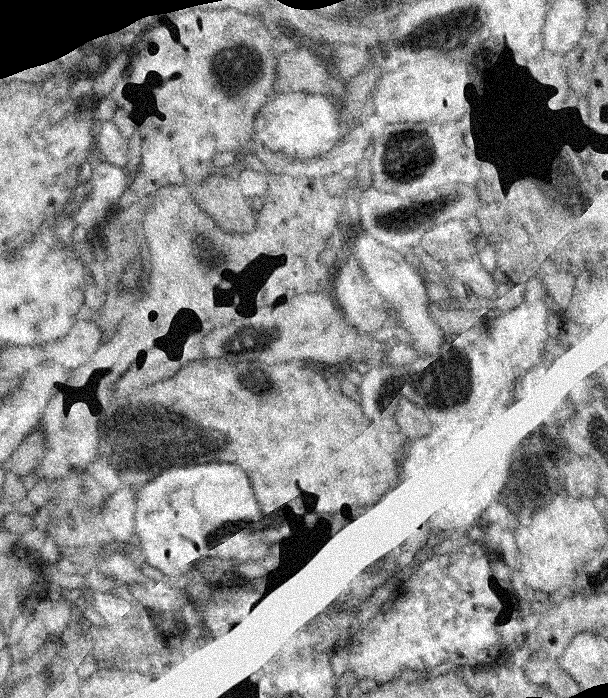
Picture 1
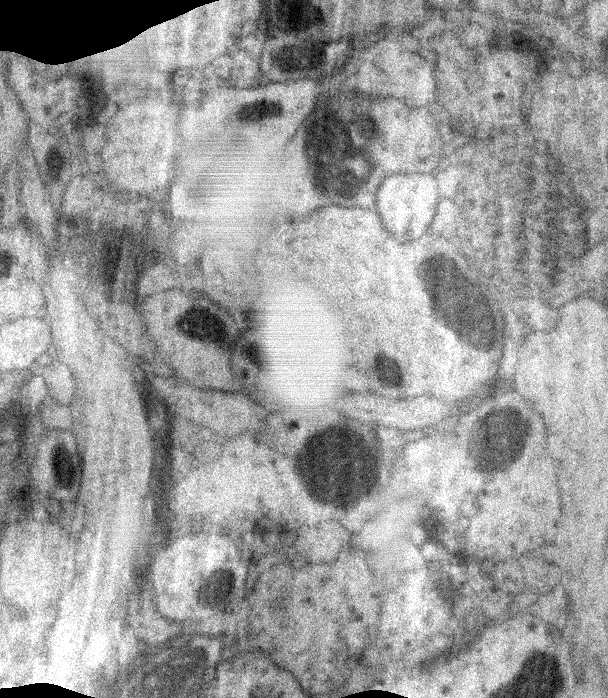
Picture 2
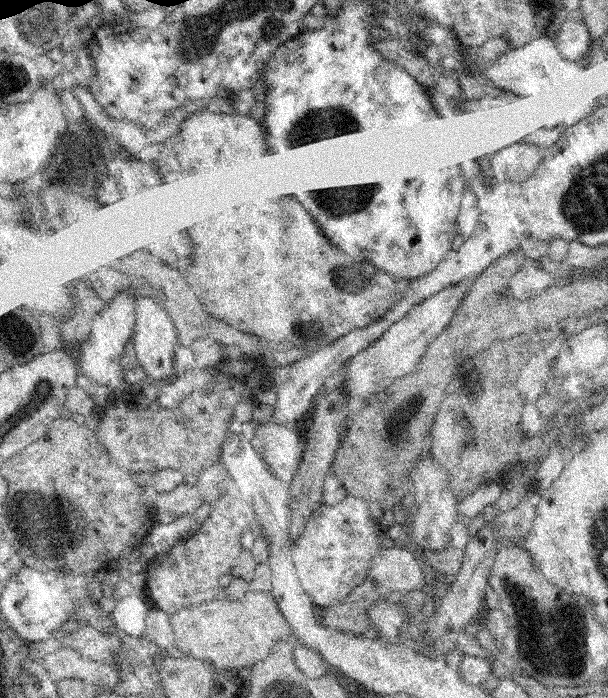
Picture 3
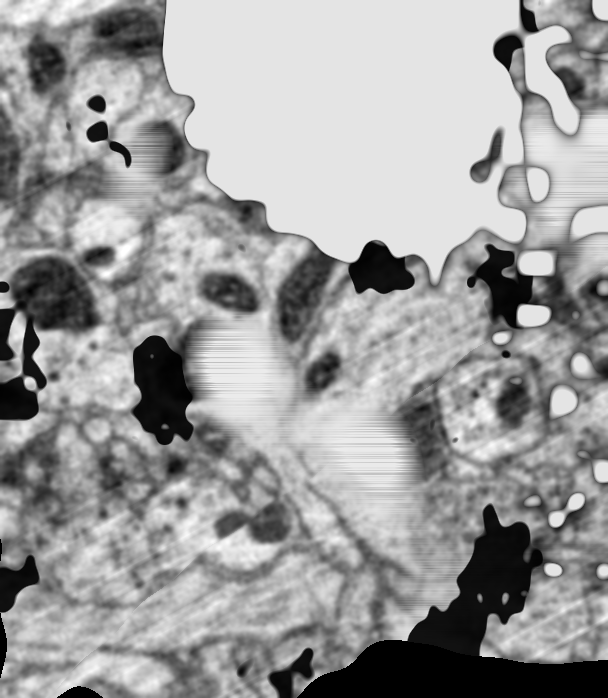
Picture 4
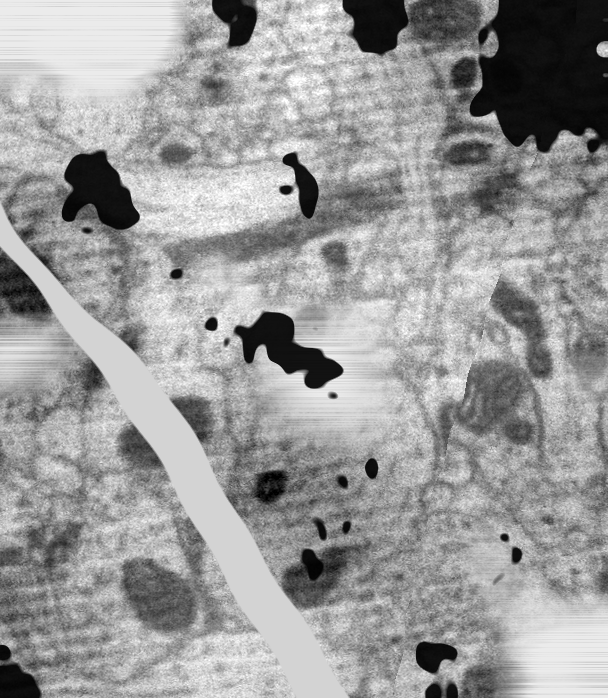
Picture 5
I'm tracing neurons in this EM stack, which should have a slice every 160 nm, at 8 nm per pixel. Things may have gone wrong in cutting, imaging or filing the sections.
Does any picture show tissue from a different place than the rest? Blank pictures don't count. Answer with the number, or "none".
none

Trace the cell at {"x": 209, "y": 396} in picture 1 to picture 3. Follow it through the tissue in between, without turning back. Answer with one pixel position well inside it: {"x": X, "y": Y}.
{"x": 262, "y": 263}

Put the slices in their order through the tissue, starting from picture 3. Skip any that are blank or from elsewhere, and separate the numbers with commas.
3, 1, 4, 2, 5

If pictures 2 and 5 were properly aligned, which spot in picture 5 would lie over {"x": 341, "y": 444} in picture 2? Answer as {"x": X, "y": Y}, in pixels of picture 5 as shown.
{"x": 208, "y": 434}

